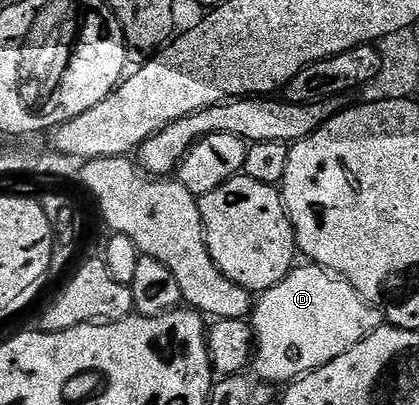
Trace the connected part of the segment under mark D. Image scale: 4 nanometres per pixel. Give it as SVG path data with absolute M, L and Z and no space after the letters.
M314 264L296 265L290 274L285 276L271 290L262 291L260 300L253 310L253 374L260 382L276 384L275 382L290 383L305 374L311 374L317 368L337 360L349 348L361 344L365 336L369 336L379 326L384 325L382 313L374 310L368 299L361 297L351 285L336 276L332 271L325 270Z

